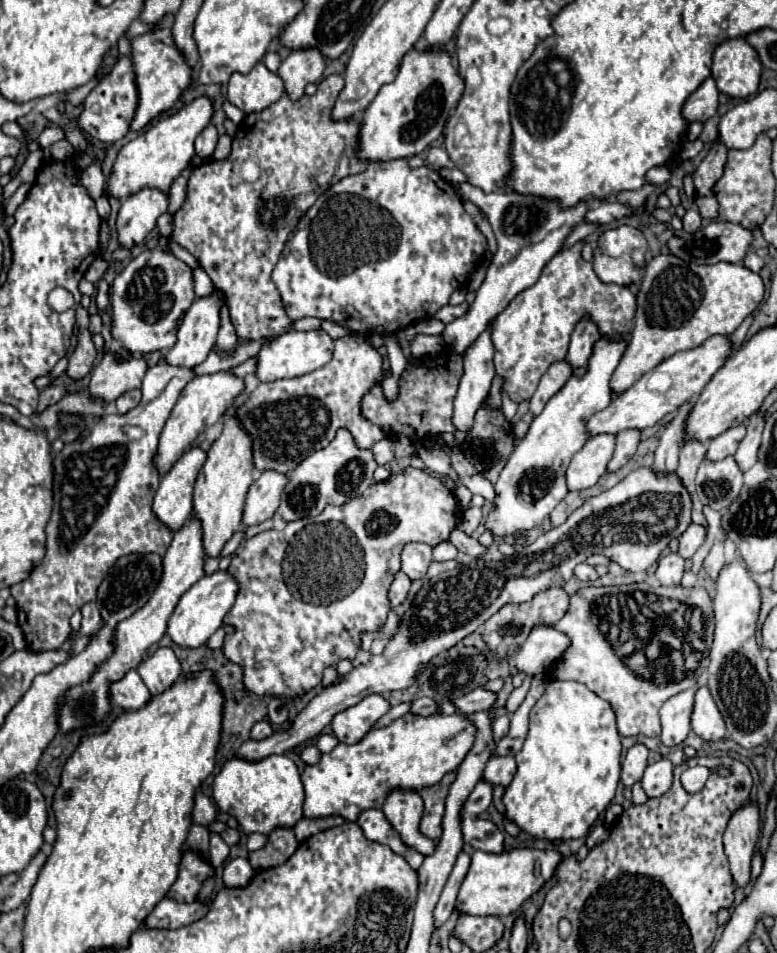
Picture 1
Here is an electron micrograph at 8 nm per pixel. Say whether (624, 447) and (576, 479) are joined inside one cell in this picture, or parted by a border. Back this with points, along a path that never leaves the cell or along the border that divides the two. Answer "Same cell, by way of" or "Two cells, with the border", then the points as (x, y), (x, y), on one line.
Two cells, with the border (606, 475), (607, 465), (609, 464), (611, 457), (613, 457), (613, 453), (615, 450), (616, 436)

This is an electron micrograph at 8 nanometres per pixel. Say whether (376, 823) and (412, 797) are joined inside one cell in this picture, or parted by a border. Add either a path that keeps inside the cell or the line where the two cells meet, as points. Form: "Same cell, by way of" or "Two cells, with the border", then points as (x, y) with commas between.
Two cells, with the border (382, 810), (384, 816), (393, 826), (393, 829), (399, 834), (400, 840), (409, 849), (415, 850), (424, 858)

